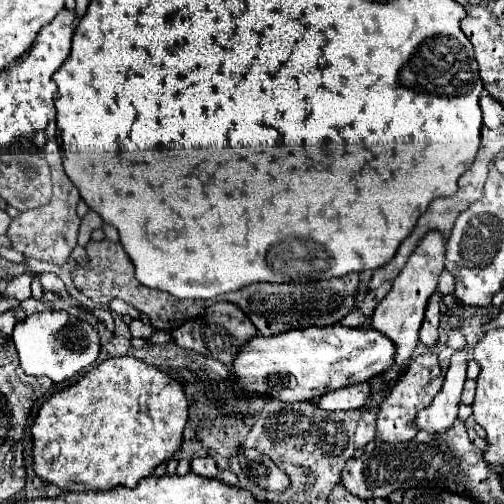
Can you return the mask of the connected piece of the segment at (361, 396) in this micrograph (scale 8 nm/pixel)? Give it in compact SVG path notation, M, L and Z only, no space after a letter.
M353 384L349 388L341 388L337 392L325 394L317 406L323 410L351 410L363 408L371 396L371 384Z

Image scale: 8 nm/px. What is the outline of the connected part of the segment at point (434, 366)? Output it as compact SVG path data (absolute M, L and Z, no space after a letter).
M425 352L419 358L415 358L409 368L403 372L403 376L397 380L397 384L393 386L391 394L383 400L381 408L379 408L379 416L377 416L377 438L381 438L383 442L405 442L411 440L413 434L417 434L417 428L411 426L411 420L417 416L419 410L427 408L433 398L437 396L437 392L441 390L443 384L443 376L439 370L439 360L435 356L435 352Z

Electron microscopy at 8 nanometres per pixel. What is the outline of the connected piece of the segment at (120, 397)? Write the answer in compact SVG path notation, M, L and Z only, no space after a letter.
M121 356L109 358L93 368L85 378L53 394L41 408L31 426L35 444L35 472L69 492L109 490L113 486L133 488L141 478L151 476L153 468L171 460L183 446L183 428L189 420L189 402L183 384L143 360Z

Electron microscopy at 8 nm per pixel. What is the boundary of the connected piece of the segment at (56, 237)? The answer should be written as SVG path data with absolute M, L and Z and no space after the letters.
M47 152L45 160L49 162L49 168L51 168L53 198L47 206L21 212L17 218L13 218L13 222L9 224L9 230L7 230L7 238L11 240L11 248L21 252L23 256L37 258L37 260L43 260L43 262L49 262L55 266L63 266L69 262L71 252L77 246L77 230L79 230L81 218L77 216L75 208L81 198L79 198L79 190L73 186L73 182L67 178L67 174L63 170L59 152Z

